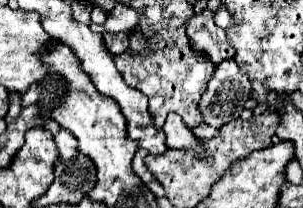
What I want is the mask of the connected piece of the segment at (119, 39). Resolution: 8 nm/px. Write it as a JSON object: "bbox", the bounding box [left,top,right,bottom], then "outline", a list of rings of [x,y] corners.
{"bbox":[103,32,129,56],"outline":[[[103,32],[103,40],[107,42],[107,48],[111,50],[113,56],[119,56],[127,50],[129,46],[129,38],[127,38],[127,32],[117,32],[117,34],[109,34],[109,32]]]}

